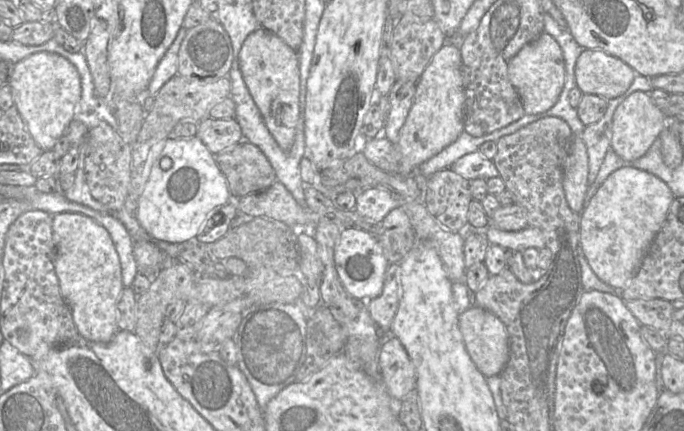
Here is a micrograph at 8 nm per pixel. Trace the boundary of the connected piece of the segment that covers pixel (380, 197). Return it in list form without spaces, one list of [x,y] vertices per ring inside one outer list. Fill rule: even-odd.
[[[369,188],[356,195],[355,211],[364,219],[382,222],[399,202],[384,188]]]

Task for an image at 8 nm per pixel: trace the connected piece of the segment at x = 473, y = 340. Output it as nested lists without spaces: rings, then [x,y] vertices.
[[[472,305],[458,316],[464,345],[485,376],[500,375],[509,359],[509,337],[503,322],[492,312]]]

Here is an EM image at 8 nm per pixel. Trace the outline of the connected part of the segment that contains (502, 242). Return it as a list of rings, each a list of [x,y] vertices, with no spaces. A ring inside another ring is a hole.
[[[488,225],[484,234],[490,244],[499,245],[512,252],[524,251],[529,247],[539,250],[546,247],[541,230],[535,227],[526,227],[519,231],[504,231]]]

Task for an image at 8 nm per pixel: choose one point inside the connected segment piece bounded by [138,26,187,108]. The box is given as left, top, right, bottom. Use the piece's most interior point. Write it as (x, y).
(167, 67)

